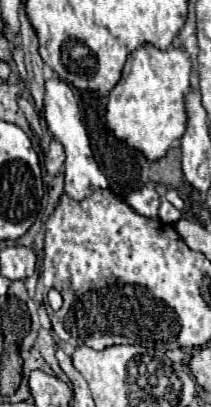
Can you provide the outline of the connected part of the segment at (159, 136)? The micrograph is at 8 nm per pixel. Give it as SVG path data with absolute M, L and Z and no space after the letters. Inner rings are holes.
M142 45L132 51L118 85L108 95L104 119L110 133L128 147L140 151L148 161L164 157L186 129L184 99L190 91L190 73L190 57L178 47L170 47L162 53L152 45Z

